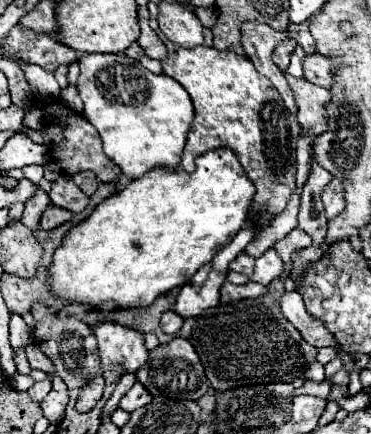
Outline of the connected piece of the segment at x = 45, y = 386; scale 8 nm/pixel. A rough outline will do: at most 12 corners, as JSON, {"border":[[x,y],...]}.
{"border":[[49,378],[35,382],[29,388],[29,396],[37,402],[51,392]]}

